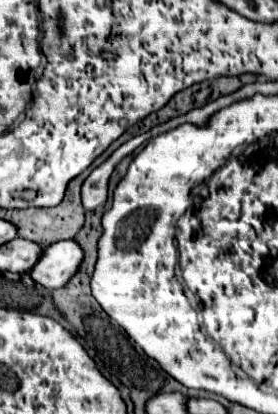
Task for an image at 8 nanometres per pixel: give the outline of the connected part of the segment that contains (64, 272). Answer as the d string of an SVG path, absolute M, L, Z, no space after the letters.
M73 239L55 241L53 245L43 247L41 257L29 269L29 277L45 289L59 289L69 277L73 277L73 273L77 273L81 261L81 247Z

